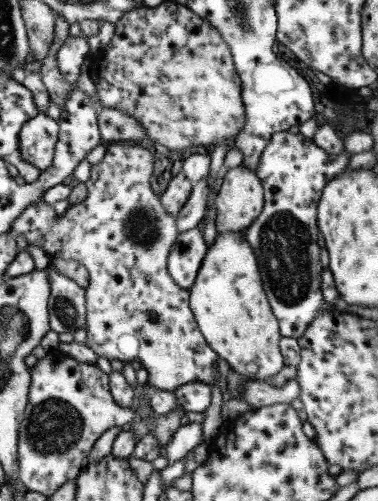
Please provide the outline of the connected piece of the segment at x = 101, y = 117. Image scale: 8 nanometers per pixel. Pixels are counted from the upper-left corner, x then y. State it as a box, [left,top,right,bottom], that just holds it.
[97,108,150,147]

